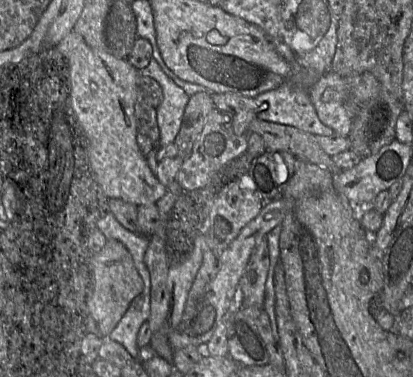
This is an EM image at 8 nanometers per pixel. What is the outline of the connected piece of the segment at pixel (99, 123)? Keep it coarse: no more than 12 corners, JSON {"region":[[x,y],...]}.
{"region":[[73,30],[56,48],[104,194],[167,188],[137,143],[138,70]]}

